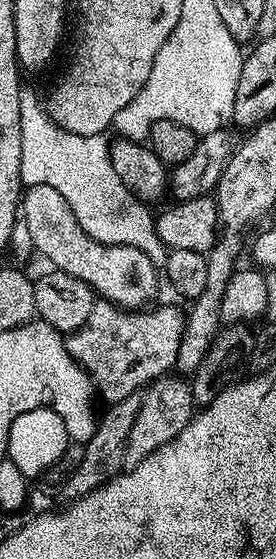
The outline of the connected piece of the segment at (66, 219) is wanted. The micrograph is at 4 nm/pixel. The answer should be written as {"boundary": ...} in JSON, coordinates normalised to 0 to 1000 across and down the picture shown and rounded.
{"boundary":[[[134,329],[101,333],[80,342],[76,404],[105,422],[130,456],[145,454],[163,467],[185,469],[170,472],[196,481],[304,504],[344,521],[370,538],[402,540],[413,547],[449,555],[514,555],[543,549],[565,538],[565,535],[558,537],[562,524],[576,519],[576,497],[562,492],[565,470],[551,469],[522,447],[504,447],[493,440],[399,440],[337,429],[337,422],[322,422],[308,415],[308,408],[293,408],[293,401],[279,401],[279,386],[264,386],[264,372],[250,372],[250,365],[236,365],[236,351],[221,351],[221,343],[207,343],[207,336],[178,336],[170,329]]]}

